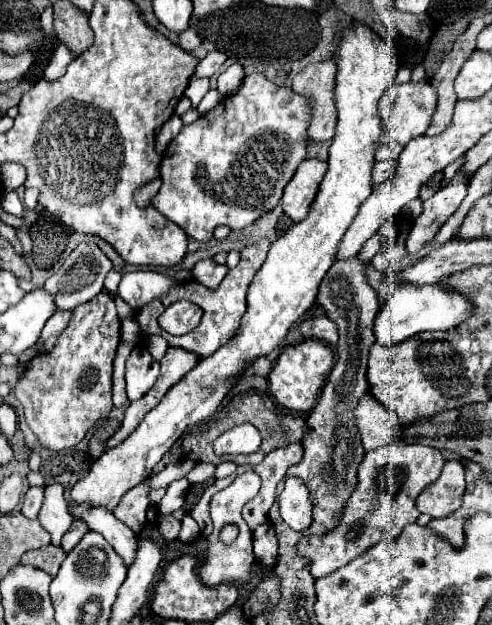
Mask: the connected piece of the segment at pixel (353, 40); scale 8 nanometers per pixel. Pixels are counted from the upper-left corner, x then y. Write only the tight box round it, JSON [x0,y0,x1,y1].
[69,24,399,510]

